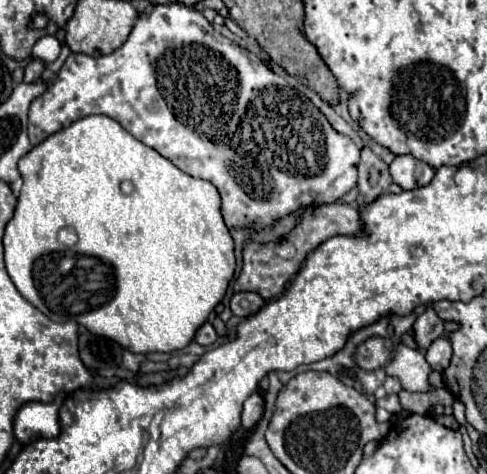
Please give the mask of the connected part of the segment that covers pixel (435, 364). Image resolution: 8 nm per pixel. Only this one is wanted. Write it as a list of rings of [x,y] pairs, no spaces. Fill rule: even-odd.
[[[439,337],[431,343],[431,347],[427,349],[427,363],[435,369],[435,371],[443,371],[449,361],[451,361],[451,343],[445,337]]]

